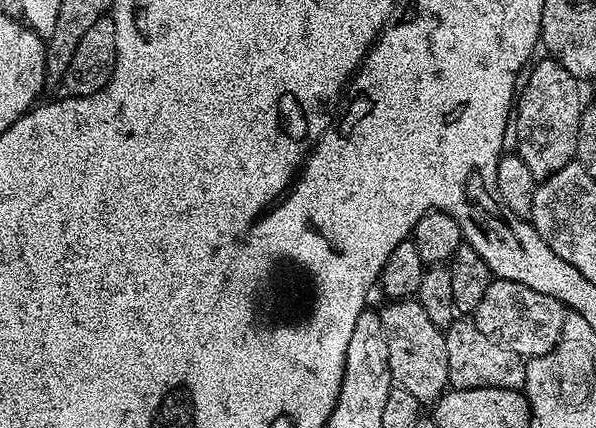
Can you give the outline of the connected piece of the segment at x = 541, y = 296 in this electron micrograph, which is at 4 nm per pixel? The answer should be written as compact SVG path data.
M492 278L489 289L485 289L485 297L481 297L481 305L477 305L473 313L473 321L477 329L481 329L485 337L497 341L497 345L505 345L505 349L513 349L518 355L532 357L549 353L557 345L567 314L561 301L545 297L545 293L537 293L537 289L529 289L529 285Z

